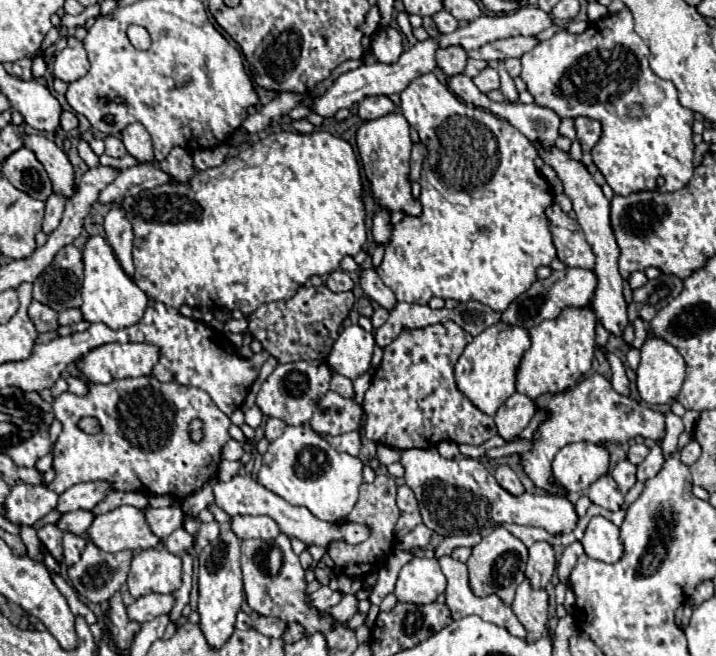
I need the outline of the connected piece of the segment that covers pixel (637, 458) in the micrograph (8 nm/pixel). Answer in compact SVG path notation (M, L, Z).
M635 443L629 447L627 458L631 464L639 464L645 460L645 456L649 454L649 448L643 443Z

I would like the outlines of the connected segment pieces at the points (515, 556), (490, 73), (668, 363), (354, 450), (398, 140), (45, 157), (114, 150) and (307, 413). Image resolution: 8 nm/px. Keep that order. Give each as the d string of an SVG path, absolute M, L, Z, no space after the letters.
M505 528L493 530L477 546L473 546L471 558L467 560L471 590L477 596L497 594L503 602L509 602L511 604L513 602L513 596L515 596L515 588L525 580L525 564L527 564L527 558L529 558L529 552L527 552L525 544L519 538L515 538Z
M485 68L485 70L481 70L475 78L473 78L473 82L475 82L475 86L481 90L481 92L491 92L491 90L499 90L499 74L497 74L497 70L493 70L493 68Z
M657 336L647 338L641 348L641 364L637 368L639 396L647 404L667 404L669 400L673 400L679 394L683 380L685 380L685 360L677 352L677 348L663 338L657 338Z
M353 430L349 434L341 434L341 436L335 436L335 438L329 438L329 436L325 436L325 438L337 452L347 452L351 456L359 456L359 450L361 450L359 430Z
M391 112L387 116L375 118L365 122L357 130L357 148L363 164L365 178L371 184L371 190L381 206L389 212L403 210L405 214L421 214L419 200L411 196L411 182L409 182L409 154L411 154L411 138L409 138L409 124L401 112Z
M23 134L23 144L33 150L33 154L37 156L37 160L45 166L47 174L51 176L53 182L53 190L57 194L63 196L71 196L73 194L73 166L67 160L65 152L49 138L45 136L37 136L37 134Z
M107 136L105 138L105 154L113 156L113 158L123 158L127 154L119 136Z
M299 360L279 364L261 384L261 390L257 392L257 406L267 416L281 418L289 426L299 426L311 418L313 410L317 408L317 402L327 394L329 382L331 382L331 370L327 368L325 362Z

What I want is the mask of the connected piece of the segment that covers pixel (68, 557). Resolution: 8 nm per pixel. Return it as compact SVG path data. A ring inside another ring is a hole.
M65 532L65 536L63 536L63 564L65 566L75 564L79 560L83 546L85 546L85 538L71 534L71 532Z

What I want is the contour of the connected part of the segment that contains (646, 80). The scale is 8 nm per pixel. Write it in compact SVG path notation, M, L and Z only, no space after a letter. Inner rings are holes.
M629 8L609 14L599 22L589 24L583 34L559 32L551 40L539 42L531 52L521 56L521 78L535 98L535 104L549 106L561 118L587 116L595 118L603 126L601 140L591 150L593 162L605 176L607 184L615 194L629 196L639 190L653 190L655 180L663 176L667 180L667 192L681 190L693 178L693 112L679 104L677 88L673 82L659 78L649 68L649 48L641 36L633 30L633 14ZM629 104L639 104L643 108L641 118L629 116Z

